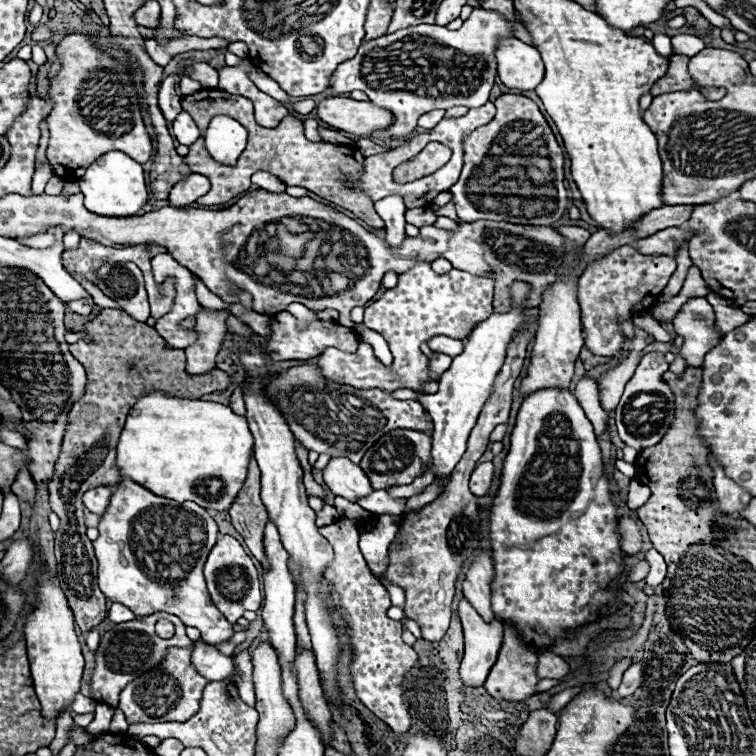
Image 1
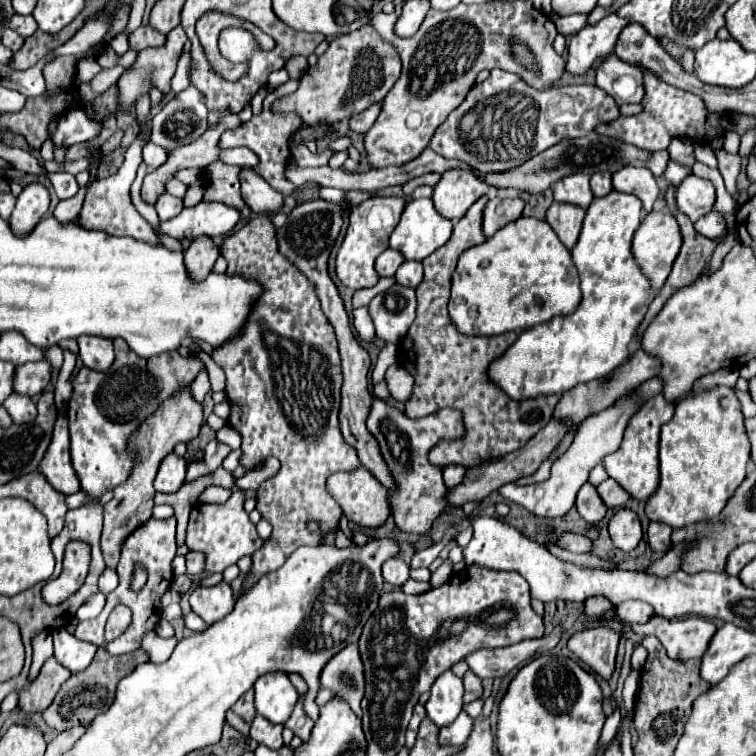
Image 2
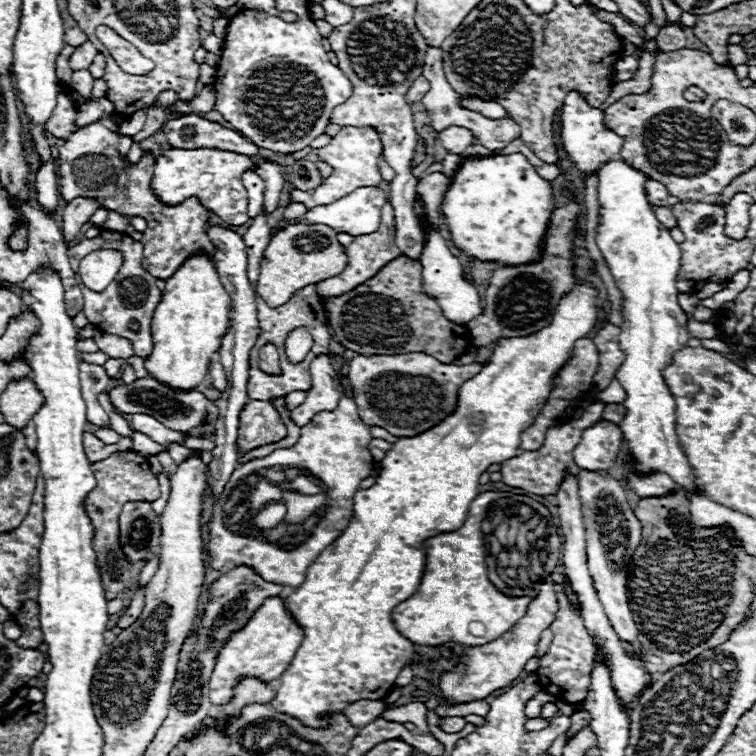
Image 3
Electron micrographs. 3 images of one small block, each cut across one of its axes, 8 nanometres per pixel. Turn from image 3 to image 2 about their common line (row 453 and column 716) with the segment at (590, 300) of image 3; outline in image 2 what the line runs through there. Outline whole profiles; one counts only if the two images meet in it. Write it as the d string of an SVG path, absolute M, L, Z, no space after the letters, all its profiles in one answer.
M718 386L708 392L688 396L676 404L676 414L662 426L660 434L660 484L646 502L646 516L652 522L664 522L672 528L684 528L694 522L708 522L718 516L736 488L746 478L750 442L746 440L744 416L732 388Z

